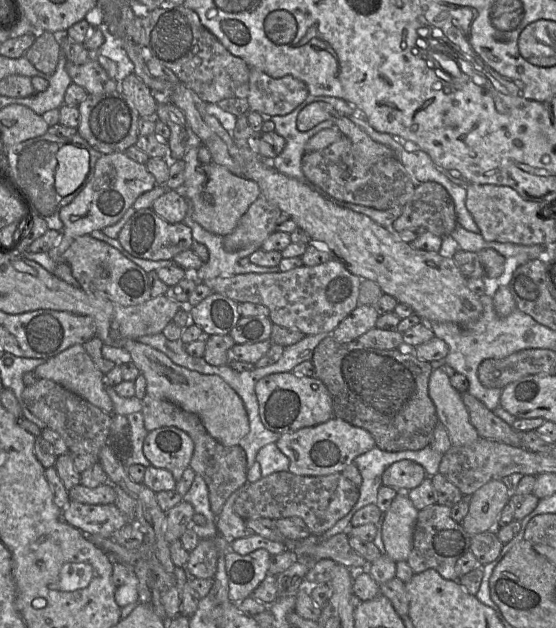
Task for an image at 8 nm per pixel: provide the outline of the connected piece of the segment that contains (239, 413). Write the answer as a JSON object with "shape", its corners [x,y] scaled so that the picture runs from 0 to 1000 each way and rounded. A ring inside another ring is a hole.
{"shape":[[[241,541],[228,543],[221,556],[236,565],[236,576],[263,604],[263,631],[302,637],[354,661],[376,691],[403,710],[430,709],[448,689],[448,669],[437,637],[397,600],[318,581],[295,562]]]}

